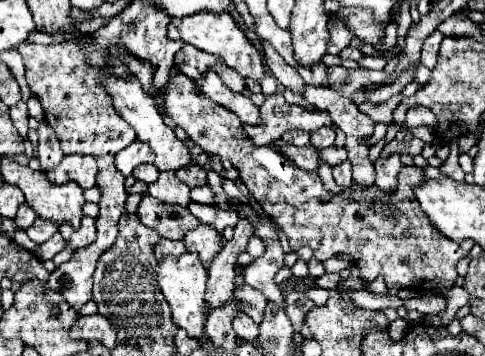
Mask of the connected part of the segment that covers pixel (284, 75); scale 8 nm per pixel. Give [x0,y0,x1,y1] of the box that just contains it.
[261,42,305,96]

